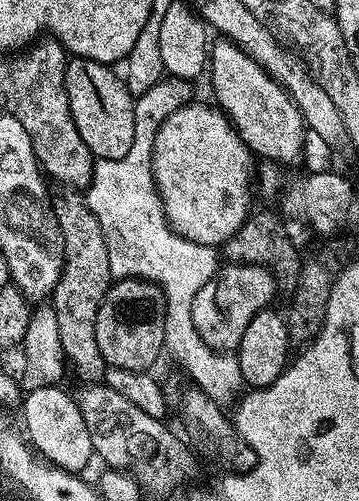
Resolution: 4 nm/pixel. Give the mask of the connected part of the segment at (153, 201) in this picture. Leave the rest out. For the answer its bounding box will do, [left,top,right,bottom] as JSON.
[83,77,245,405]

